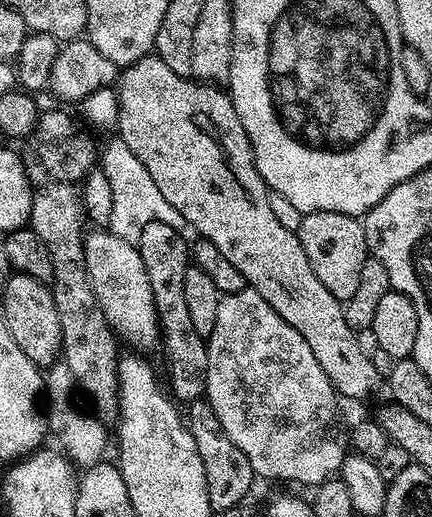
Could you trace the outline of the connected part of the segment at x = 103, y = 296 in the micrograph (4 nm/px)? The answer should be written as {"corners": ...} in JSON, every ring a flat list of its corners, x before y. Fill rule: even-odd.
{"corners":[[90,230,85,233,85,237,84,266,88,270,96,302,115,337,122,339,123,336,134,350,157,349,160,344,158,308,152,298,152,286,148,286,144,258,140,258,137,247,124,242,124,238,109,230]]}

